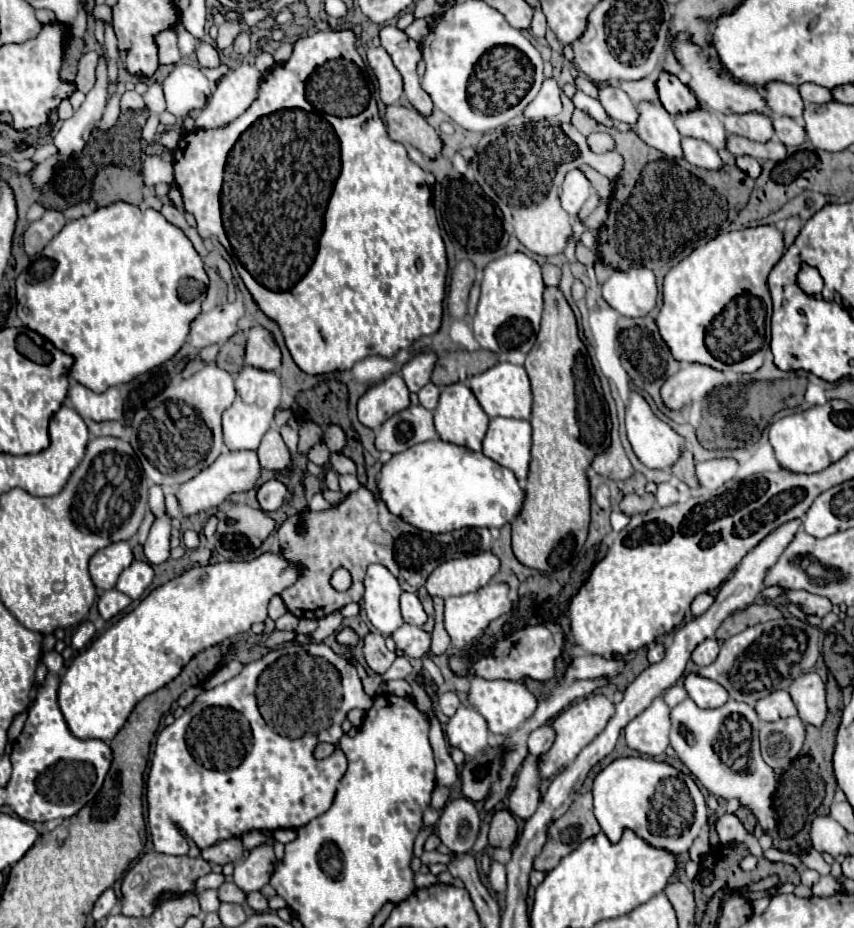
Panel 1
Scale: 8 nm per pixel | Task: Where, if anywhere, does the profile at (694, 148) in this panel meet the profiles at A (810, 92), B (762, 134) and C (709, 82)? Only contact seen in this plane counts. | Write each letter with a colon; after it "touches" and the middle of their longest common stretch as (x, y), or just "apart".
A: apart
B: apart
C: apart

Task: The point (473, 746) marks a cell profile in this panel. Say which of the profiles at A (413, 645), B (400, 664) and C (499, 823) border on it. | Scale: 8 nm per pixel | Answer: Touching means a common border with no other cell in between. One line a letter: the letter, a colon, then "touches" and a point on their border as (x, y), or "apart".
A: apart
B: apart
C: apart

